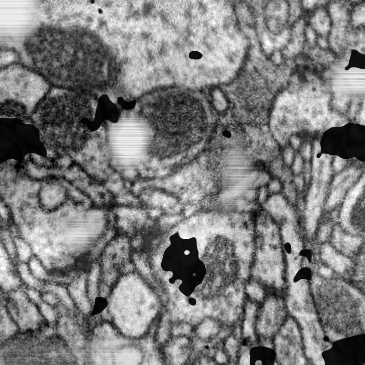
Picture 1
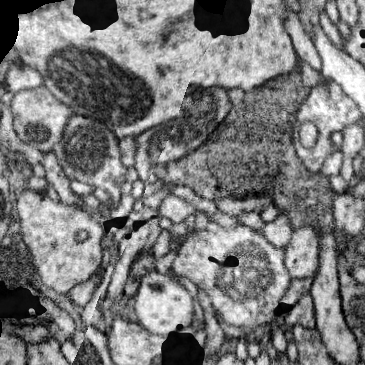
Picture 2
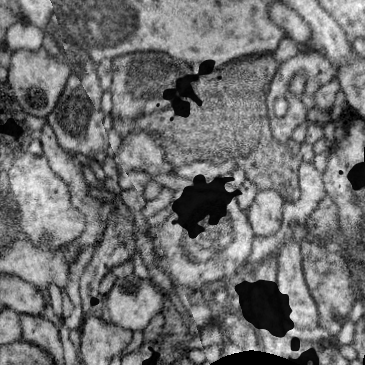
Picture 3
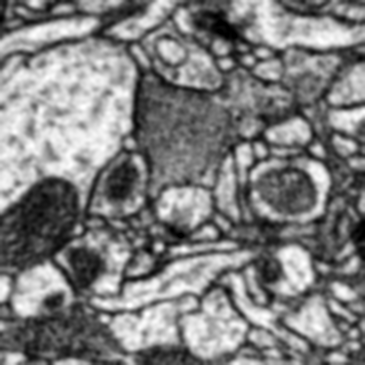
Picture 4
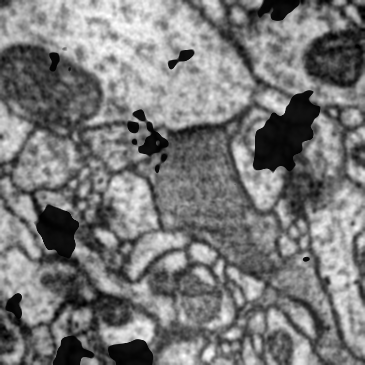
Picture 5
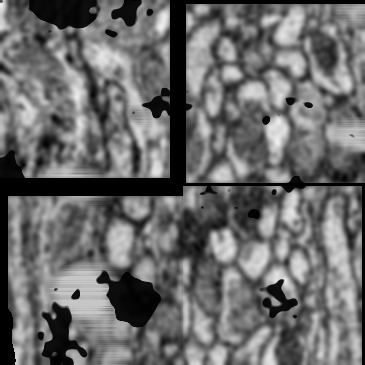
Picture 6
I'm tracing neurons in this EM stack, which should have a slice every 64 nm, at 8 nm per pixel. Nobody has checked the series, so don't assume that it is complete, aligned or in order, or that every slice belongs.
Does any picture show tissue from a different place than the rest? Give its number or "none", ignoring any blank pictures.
6

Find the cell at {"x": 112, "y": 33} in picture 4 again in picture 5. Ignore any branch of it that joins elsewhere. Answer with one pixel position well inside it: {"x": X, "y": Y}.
{"x": 338, "y": 211}

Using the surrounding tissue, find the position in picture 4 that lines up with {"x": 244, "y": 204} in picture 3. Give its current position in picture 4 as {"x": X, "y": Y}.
{"x": 272, "y": 149}

